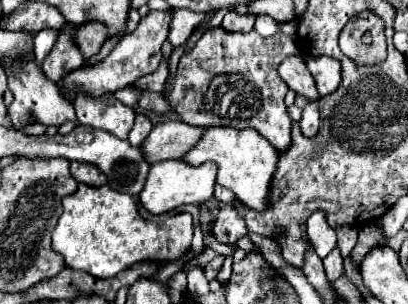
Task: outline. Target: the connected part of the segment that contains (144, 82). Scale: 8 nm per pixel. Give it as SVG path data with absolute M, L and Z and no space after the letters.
M162 60L157 71L155 73L145 75L136 80L132 86L136 86L140 89L149 89L156 93L161 93L164 88L164 84L169 74L169 62L168 60Z

